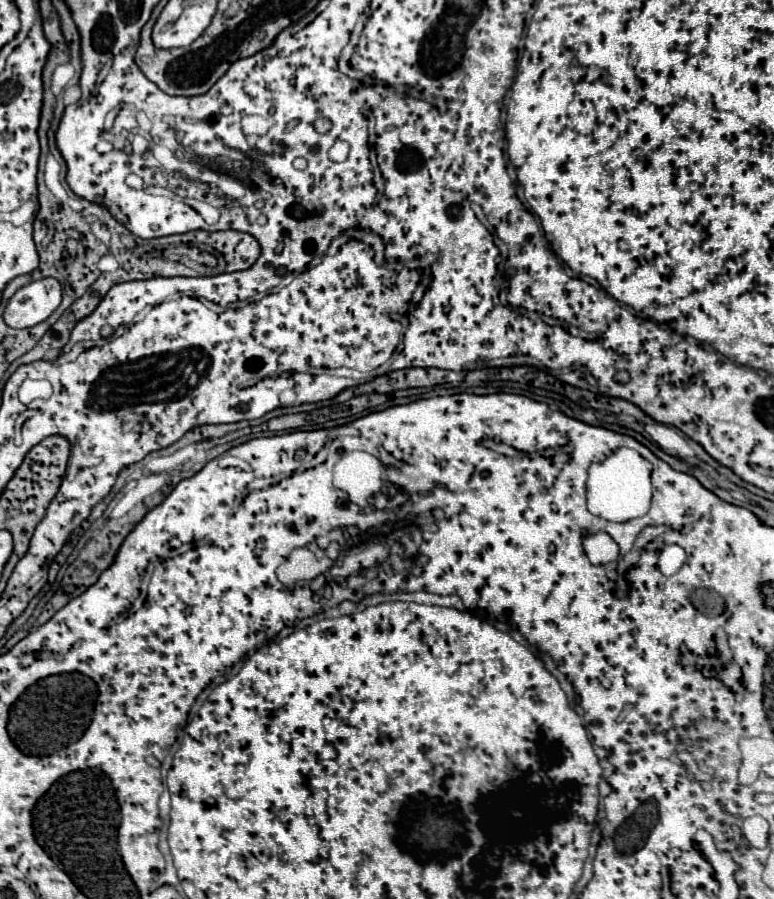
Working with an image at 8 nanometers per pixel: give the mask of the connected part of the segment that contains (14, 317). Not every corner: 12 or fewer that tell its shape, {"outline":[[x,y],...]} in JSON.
{"outline":[[56,278],[20,288],[4,310],[10,328],[44,322],[62,302]]}

